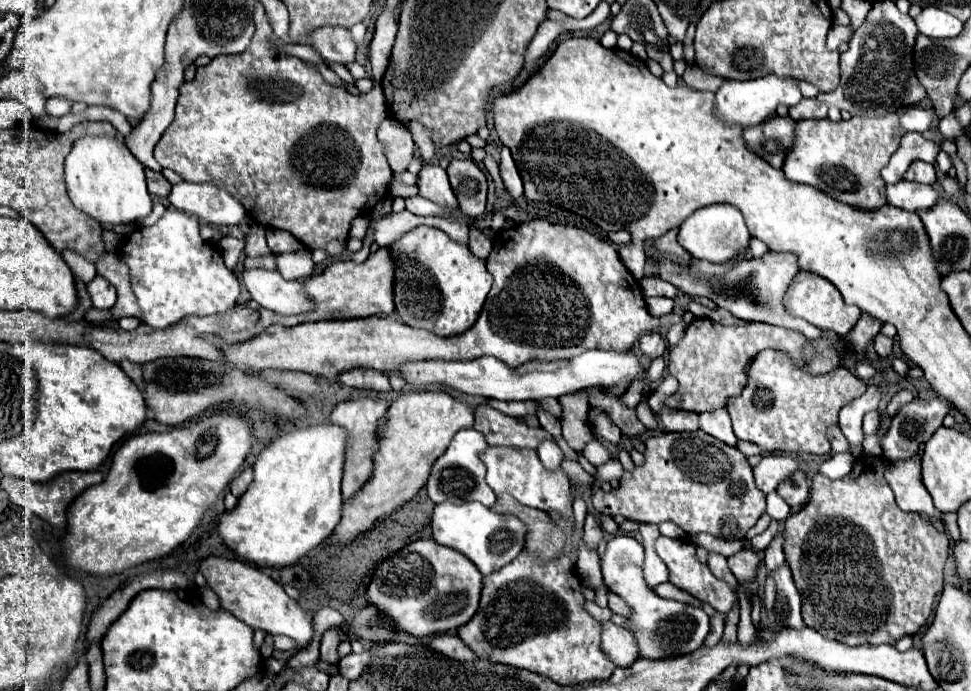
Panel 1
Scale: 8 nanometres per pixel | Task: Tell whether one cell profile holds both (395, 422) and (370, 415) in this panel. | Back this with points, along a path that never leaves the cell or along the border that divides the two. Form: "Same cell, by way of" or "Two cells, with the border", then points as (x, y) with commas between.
Two cells, with the border (356, 494), (362, 491), (363, 486), (371, 479), (374, 457), (379, 449), (379, 430), (382, 428), (382, 422), (387, 415), (389, 405)

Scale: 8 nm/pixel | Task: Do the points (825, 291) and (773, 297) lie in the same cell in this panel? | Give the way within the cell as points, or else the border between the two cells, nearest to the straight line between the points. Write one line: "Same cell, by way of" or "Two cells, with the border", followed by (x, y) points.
Two cells, with the border (800, 271), (793, 278), (784, 297), (784, 303), (796, 317), (803, 318), (803, 320), (822, 330)

